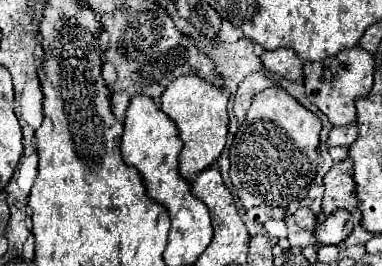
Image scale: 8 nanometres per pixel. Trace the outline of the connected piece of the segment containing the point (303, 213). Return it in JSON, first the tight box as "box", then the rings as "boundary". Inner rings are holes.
{"box":[294,208,316,230],"boundary":[[[298,208],[294,218],[296,218],[298,226],[302,226],[306,230],[314,230],[316,228],[316,214],[310,208]]]}

